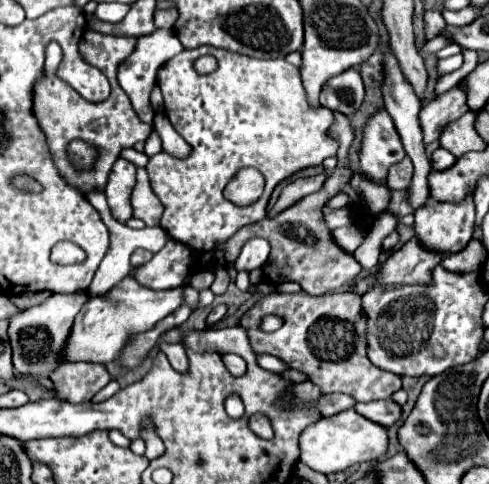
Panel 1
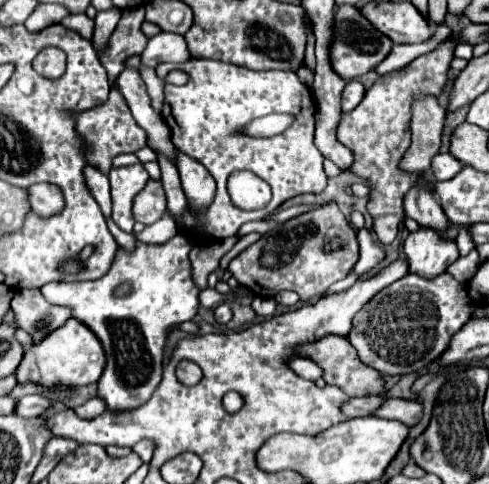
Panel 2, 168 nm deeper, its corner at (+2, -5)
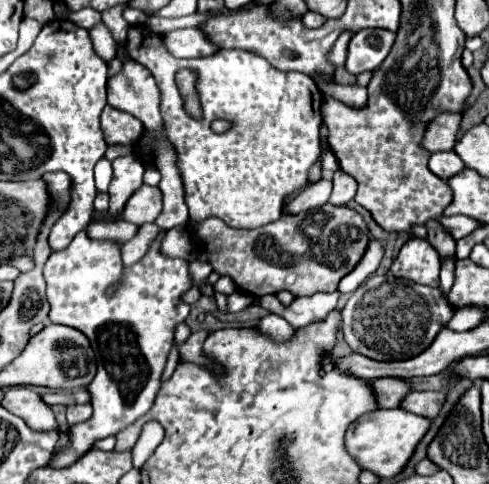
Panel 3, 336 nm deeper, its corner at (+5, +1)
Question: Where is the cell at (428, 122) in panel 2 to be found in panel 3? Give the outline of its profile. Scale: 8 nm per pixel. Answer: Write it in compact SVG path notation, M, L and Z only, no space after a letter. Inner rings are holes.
M441 112L427 124L421 144L427 152L439 152L439 150L453 150L455 146L455 134L459 128L461 114L459 112Z

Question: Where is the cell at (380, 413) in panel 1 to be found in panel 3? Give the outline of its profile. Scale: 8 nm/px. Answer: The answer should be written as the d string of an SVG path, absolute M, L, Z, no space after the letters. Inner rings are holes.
M411 392L405 396L401 408L407 412L415 412L423 418L435 418L439 408L445 402L445 394L443 392Z

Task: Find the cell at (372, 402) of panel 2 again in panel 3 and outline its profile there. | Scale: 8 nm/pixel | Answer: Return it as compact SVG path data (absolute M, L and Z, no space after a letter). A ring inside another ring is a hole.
M379 378L371 384L373 396L379 408L397 408L399 402L409 394L409 386L397 378Z

